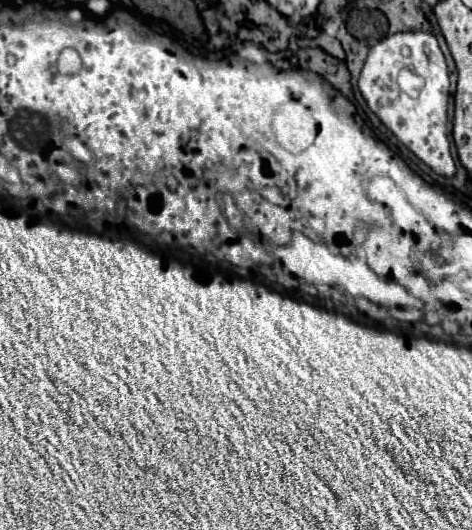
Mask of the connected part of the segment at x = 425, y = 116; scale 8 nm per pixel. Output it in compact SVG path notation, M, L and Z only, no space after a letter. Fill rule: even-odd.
M408 31L394 33L370 46L368 59L362 67L358 89L372 113L404 143L418 159L422 159L438 175L454 177L456 165L450 155L450 142L447 136L447 108L450 98L450 79L446 59L440 51L436 37L428 31ZM412 65L414 73L424 77L424 87L418 97L408 97L398 87L398 73Z

